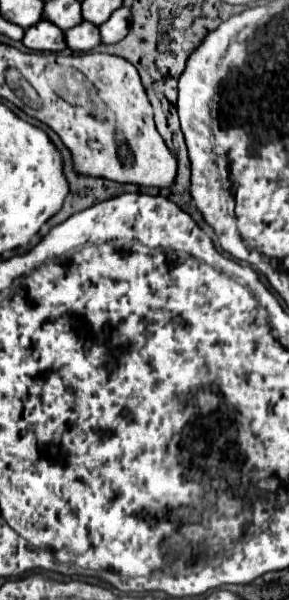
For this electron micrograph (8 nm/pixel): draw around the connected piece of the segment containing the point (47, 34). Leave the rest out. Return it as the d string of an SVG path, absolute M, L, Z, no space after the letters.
M40 21L34 27L26 29L22 43L32 51L64 51L66 39L64 31L58 25L50 25L50 21Z

